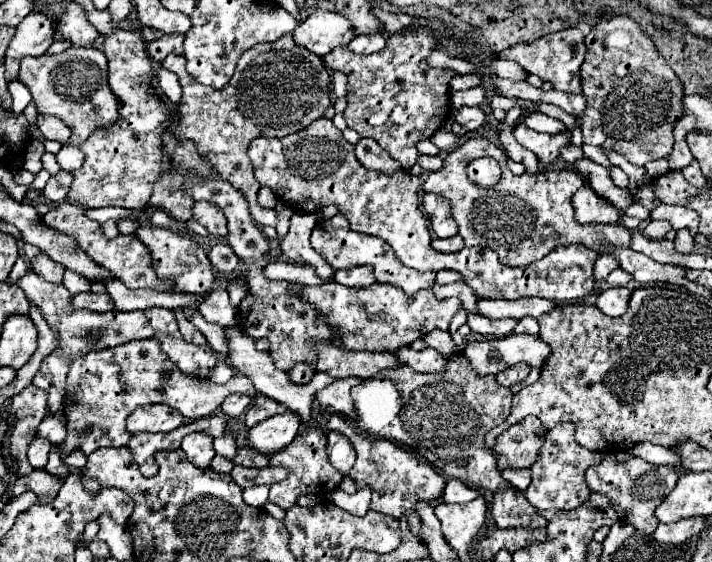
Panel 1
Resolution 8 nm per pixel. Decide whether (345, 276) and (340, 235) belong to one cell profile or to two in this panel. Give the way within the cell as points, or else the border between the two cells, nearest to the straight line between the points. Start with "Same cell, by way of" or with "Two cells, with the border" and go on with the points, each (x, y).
Two cells, with the border (335, 271), (339, 271), (340, 269), (351, 269), (358, 265), (370, 264), (371, 268), (374, 268), (375, 282)

